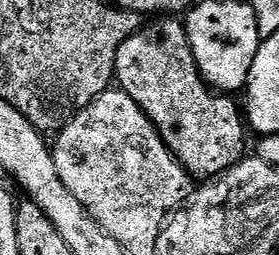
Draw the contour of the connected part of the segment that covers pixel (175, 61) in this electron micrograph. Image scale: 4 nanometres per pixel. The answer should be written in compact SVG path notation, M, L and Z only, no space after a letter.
M154 17L150 21L118 46L114 58L117 86L142 107L170 154L191 176L217 177L244 157L248 127L243 112L229 94L215 91L203 79L181 18Z

